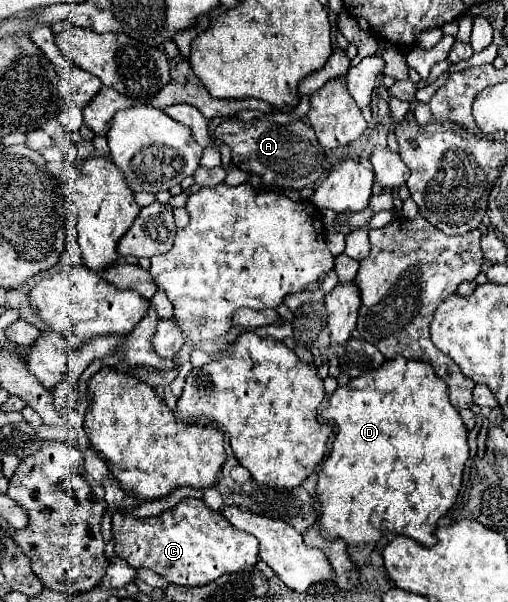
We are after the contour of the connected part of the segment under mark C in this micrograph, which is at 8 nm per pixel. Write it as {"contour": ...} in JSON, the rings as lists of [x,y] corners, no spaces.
{"contour":[[[185,498],[175,508],[163,512],[157,518],[135,518],[131,514],[113,514],[113,542],[117,558],[125,560],[131,568],[149,568],[163,576],[169,584],[177,586],[205,586],[215,582],[223,574],[239,572],[245,568],[253,568],[257,564],[257,546],[259,542],[245,532],[235,530],[221,512],[215,512],[197,498]]]}

